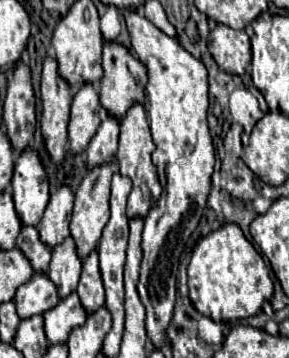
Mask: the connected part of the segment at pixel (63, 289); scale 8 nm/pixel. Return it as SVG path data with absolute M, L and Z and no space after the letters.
M66 237L56 249L52 249L52 261L48 267L48 277L58 289L58 297L66 297L78 285L82 271L82 259L78 257L72 237Z

